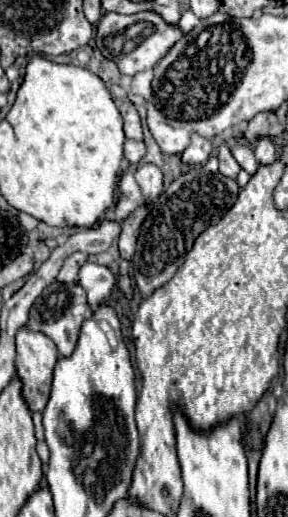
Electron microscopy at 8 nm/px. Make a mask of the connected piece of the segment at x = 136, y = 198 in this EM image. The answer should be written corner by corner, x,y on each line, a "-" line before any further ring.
131,170
121,176
119,188
121,188
121,198
119,198
117,208
115,208
115,220
121,222
143,204
143,194
141,194
141,188
139,188

